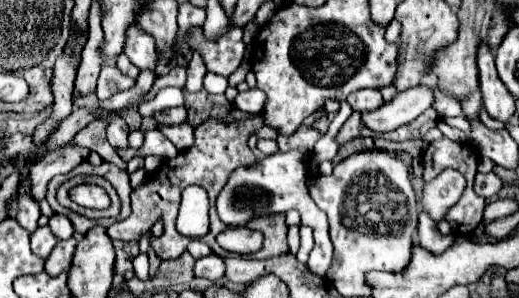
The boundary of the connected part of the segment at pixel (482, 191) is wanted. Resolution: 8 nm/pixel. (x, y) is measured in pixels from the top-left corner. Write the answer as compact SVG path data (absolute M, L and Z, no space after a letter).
M489 172L489 174L477 174L475 178L475 192L483 198L491 198L495 194L501 192L503 188L503 180L495 174L495 172Z

